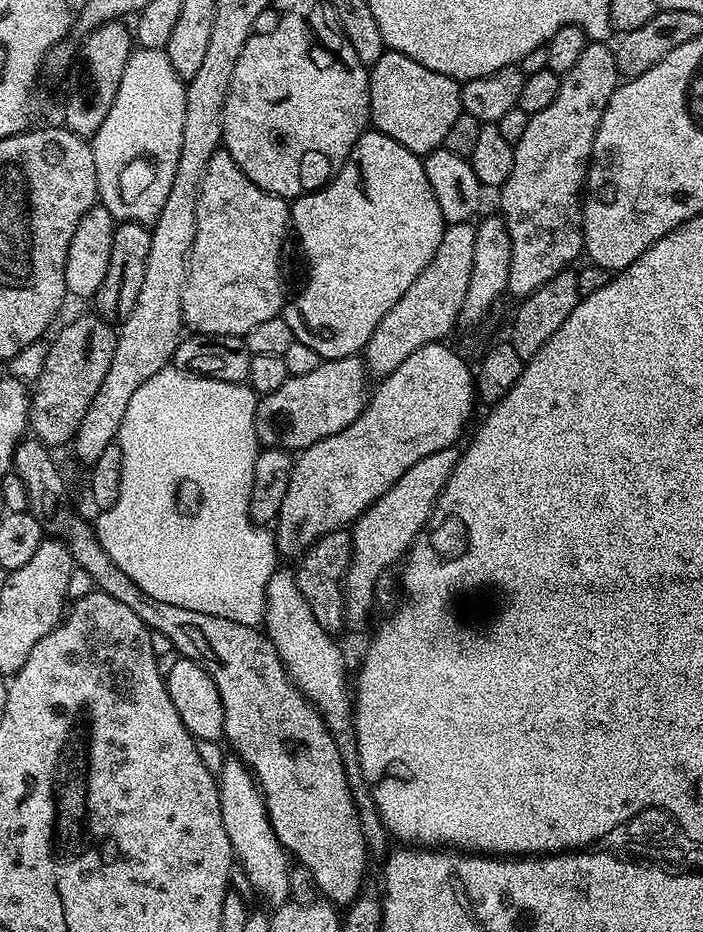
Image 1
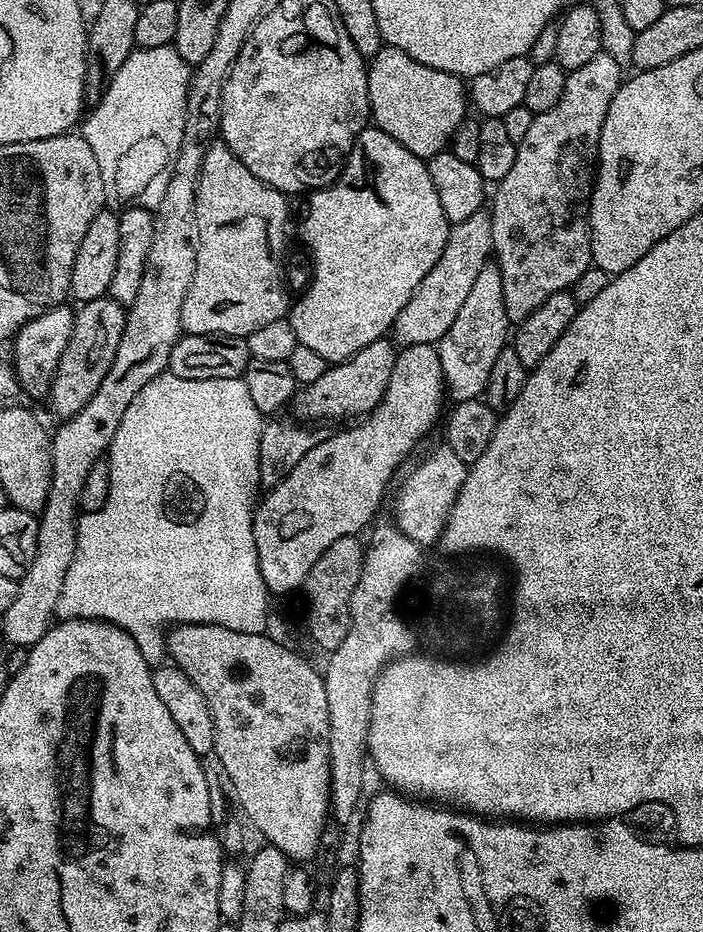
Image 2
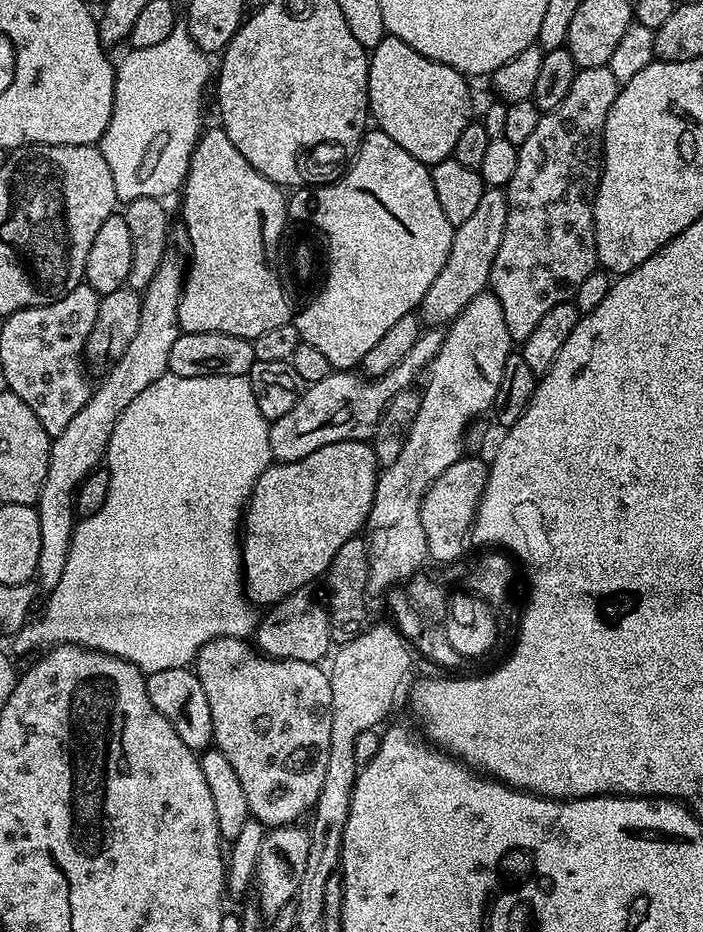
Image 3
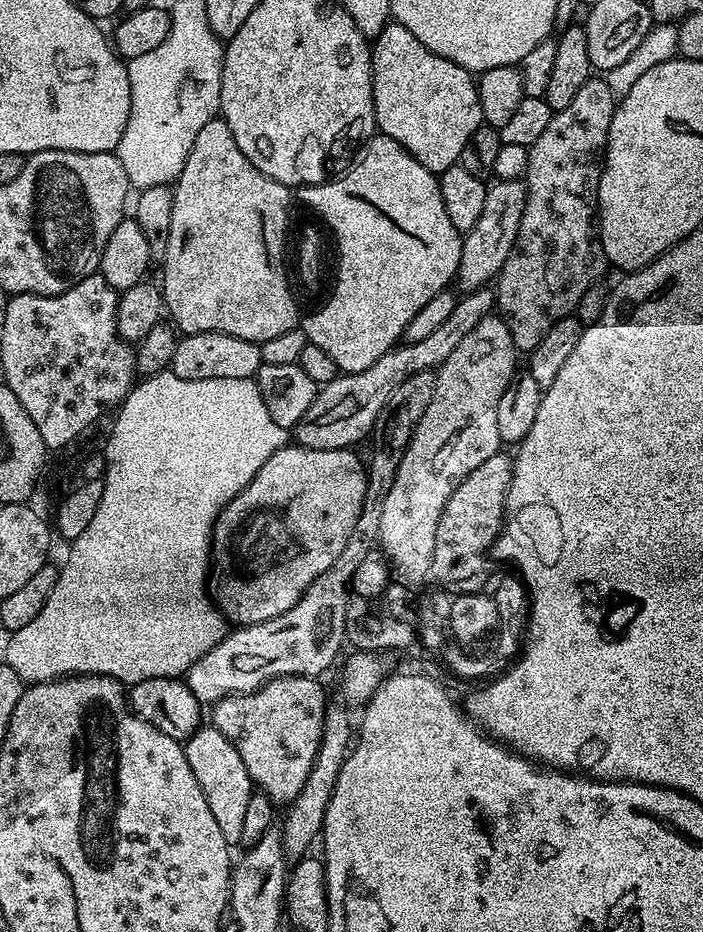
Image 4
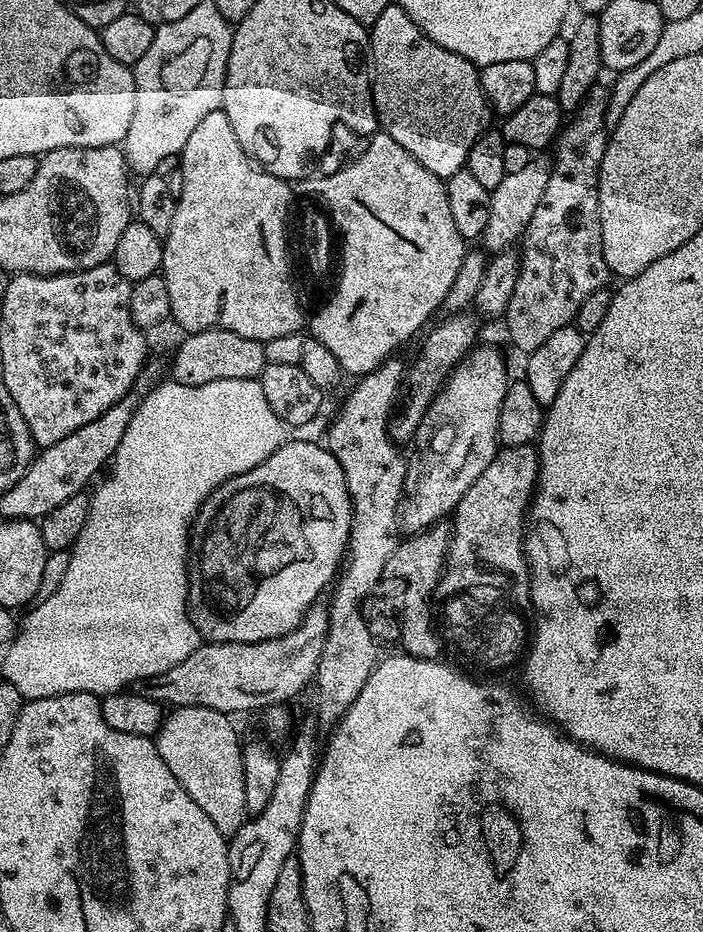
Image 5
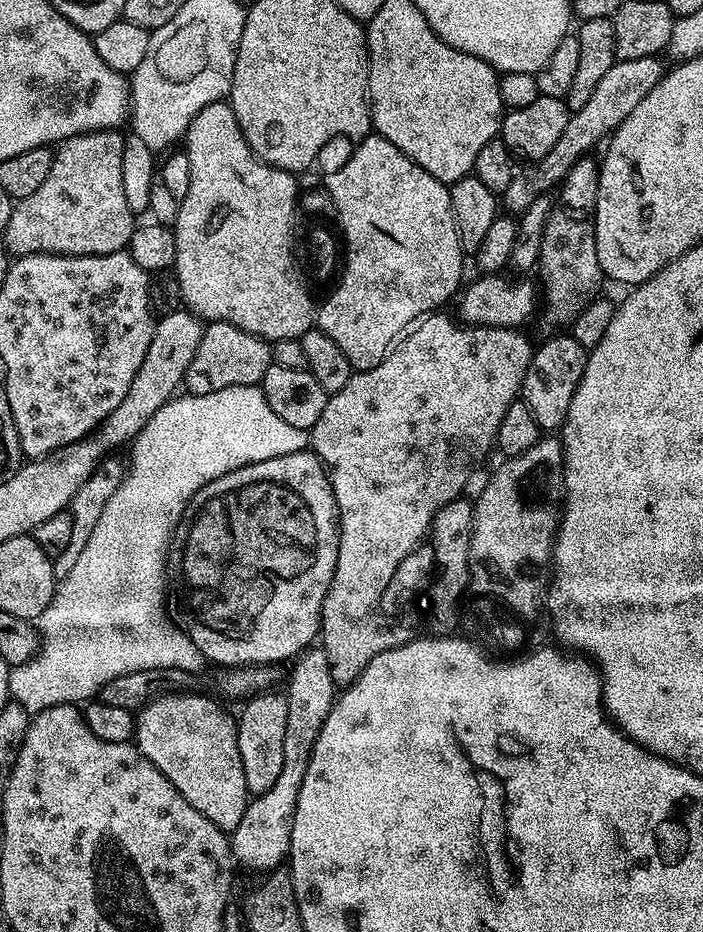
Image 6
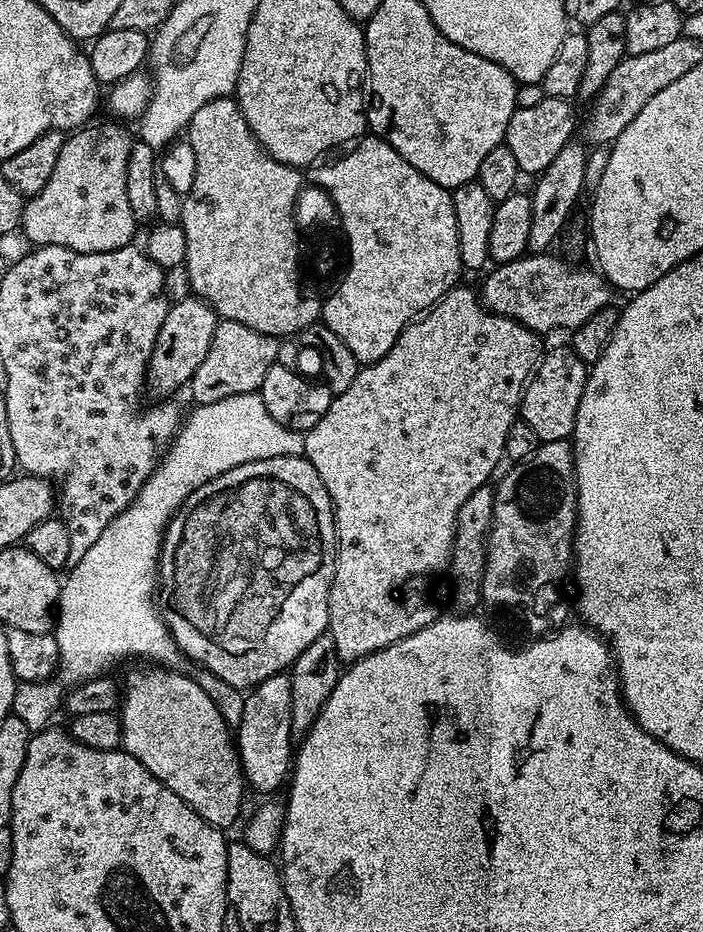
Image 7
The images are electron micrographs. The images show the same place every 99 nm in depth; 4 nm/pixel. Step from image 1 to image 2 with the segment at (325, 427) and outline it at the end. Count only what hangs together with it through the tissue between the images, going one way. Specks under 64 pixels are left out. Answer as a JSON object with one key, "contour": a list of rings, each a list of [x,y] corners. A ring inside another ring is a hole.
{"contour":[[[391,339],[376,340],[370,346],[358,350],[350,360],[333,363],[314,382],[303,385],[294,397],[295,415],[304,422],[328,422],[343,416],[363,418],[382,402],[382,394],[390,386],[390,374],[394,374],[394,362],[398,348]]]}

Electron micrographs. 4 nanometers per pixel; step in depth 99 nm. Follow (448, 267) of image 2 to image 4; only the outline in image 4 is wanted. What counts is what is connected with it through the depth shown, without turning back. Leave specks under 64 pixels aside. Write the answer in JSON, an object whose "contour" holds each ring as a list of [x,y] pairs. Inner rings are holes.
{"contour":[[[500,182],[487,185],[482,214],[479,215],[473,228],[463,233],[462,254],[455,283],[461,284],[465,293],[475,292],[477,288],[491,285],[502,270],[506,258],[510,258],[510,250],[516,241],[520,217],[515,211],[504,212],[504,188],[505,185]]]}

